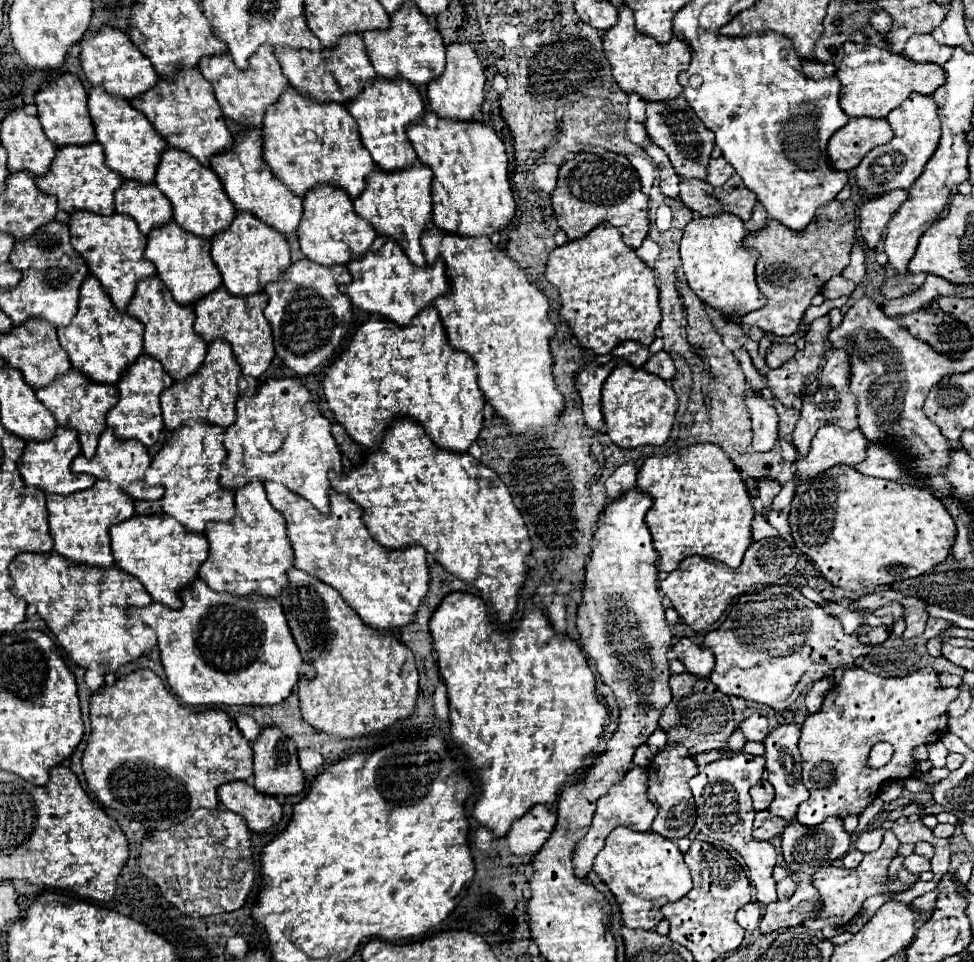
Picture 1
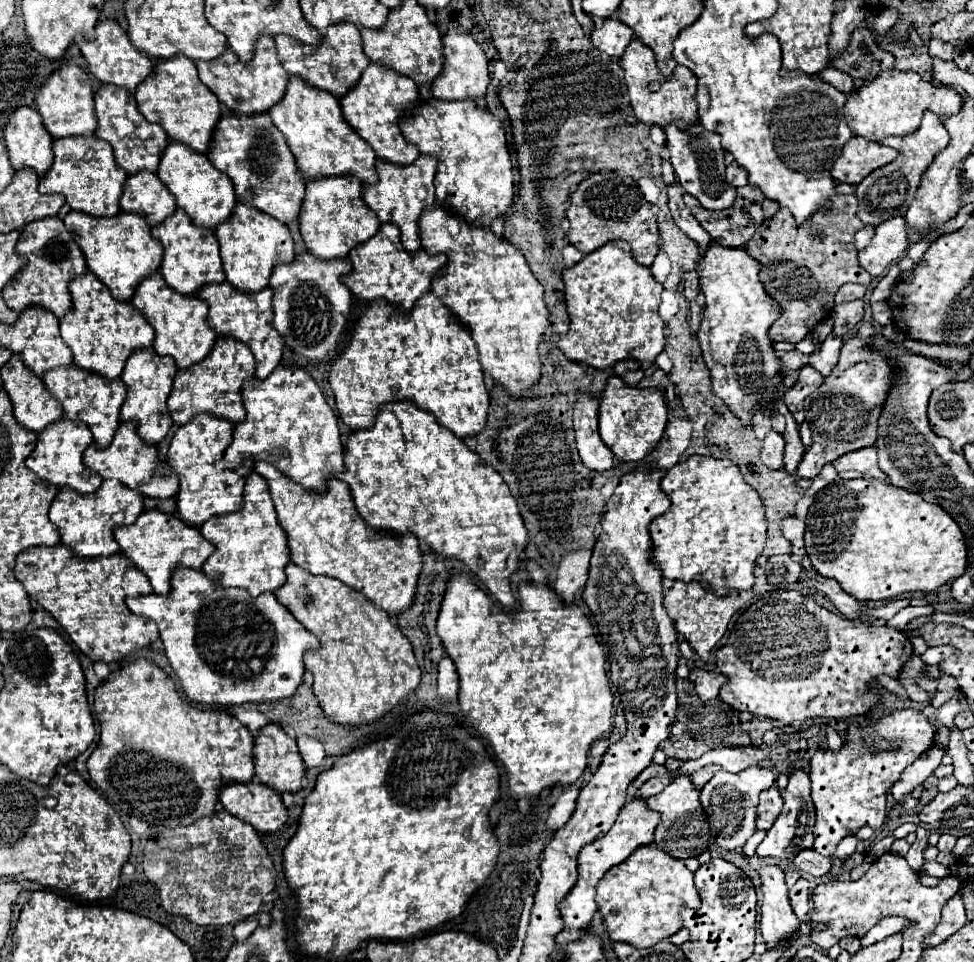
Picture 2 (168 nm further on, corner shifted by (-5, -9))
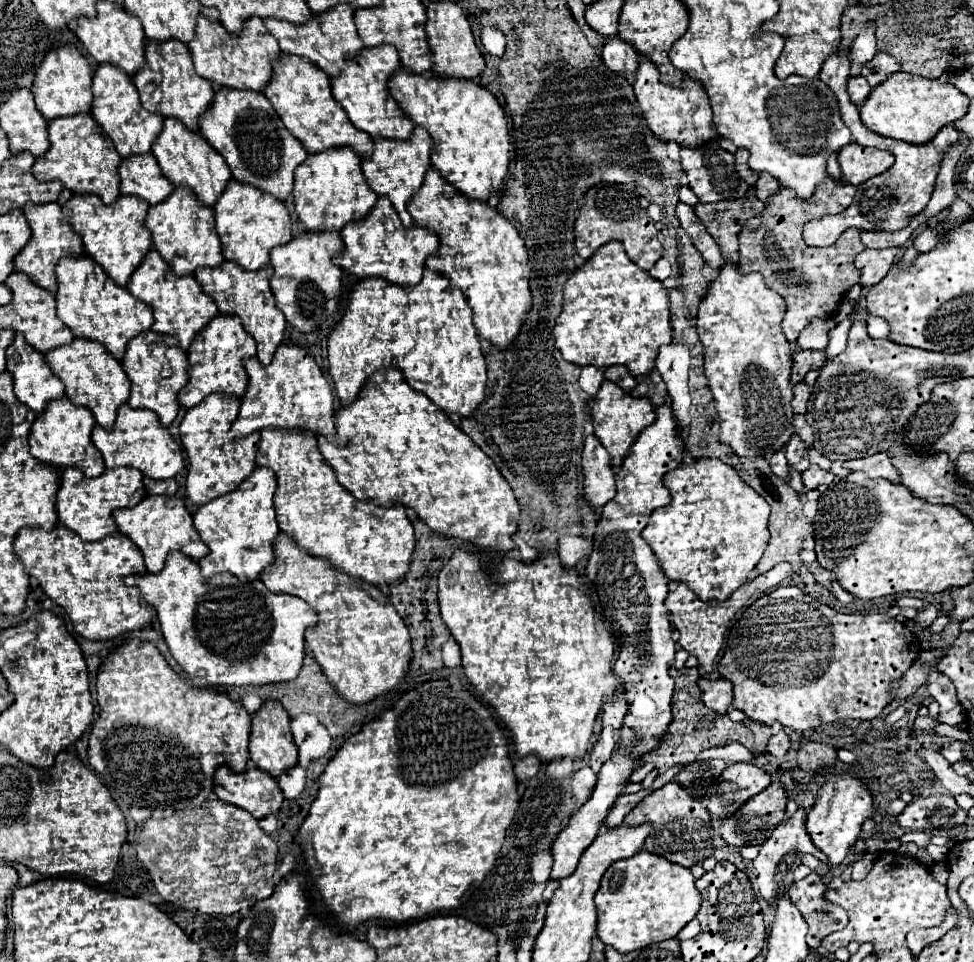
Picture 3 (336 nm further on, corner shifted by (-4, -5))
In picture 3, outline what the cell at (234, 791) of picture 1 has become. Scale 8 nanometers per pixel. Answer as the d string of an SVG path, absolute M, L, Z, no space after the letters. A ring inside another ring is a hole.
M220 767L214 775L214 793L220 801L250 811L256 819L280 811L284 801L276 779L262 773L258 767L250 767L242 773L232 773L228 767Z

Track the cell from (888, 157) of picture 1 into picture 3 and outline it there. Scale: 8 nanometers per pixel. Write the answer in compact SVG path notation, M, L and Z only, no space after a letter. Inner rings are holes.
M838 45L838 49L826 59L818 77L836 93L842 121L852 131L852 141L858 145L886 149L896 157L896 163L886 173L872 177L870 181L864 181L862 185L858 185L856 197L846 211L836 213L836 215L824 215L824 217L808 221L804 225L804 241L806 241L806 245L812 245L812 247L832 245L840 237L840 233L844 233L850 227L866 229L866 231L870 231L870 229L874 229L874 231L902 229L908 223L908 219L914 217L916 213L920 213L926 207L926 203L930 201L934 181L936 181L936 175L940 169L938 163L942 159L942 153L948 145L952 145L958 139L958 131L954 129L952 123L942 127L928 143L922 143L922 145L914 145L914 143L906 143L906 141L898 141L898 139L888 139L888 137L872 133L870 129L866 129L862 125L862 121L858 117L858 107L848 99L848 93L846 93L846 77L848 75L850 75L850 49L842 49Z

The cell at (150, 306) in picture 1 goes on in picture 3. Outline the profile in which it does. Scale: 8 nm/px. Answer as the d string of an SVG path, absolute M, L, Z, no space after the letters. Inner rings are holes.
M154 249L144 257L144 261L140 263L140 267L130 277L128 291L136 299L144 301L152 309L152 313L154 313L152 331L176 337L178 339L178 347L182 351L188 351L188 347L192 345L196 333L200 333L202 329L206 329L206 325L218 315L214 299L208 297L202 291L202 287L198 285L198 281L194 279L194 275L188 275L188 277L174 275L170 271L170 267L164 263L164 259Z

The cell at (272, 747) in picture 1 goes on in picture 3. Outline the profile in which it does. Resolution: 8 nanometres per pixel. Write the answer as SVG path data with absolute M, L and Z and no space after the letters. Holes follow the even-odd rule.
M264 701L260 711L252 717L252 733L250 733L250 759L258 769L266 771L274 779L278 779L284 771L290 771L298 765L298 749L294 745L294 737L290 731L290 717L286 709L278 701Z

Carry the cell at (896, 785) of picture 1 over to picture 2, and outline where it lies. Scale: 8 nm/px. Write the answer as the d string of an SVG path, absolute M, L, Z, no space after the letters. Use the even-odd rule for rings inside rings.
M931 747L913 765L909 765L901 773L899 780L891 787L891 793L893 793L897 802L901 802L905 796L911 793L917 785L921 785L941 765L941 757L943 757L943 749Z

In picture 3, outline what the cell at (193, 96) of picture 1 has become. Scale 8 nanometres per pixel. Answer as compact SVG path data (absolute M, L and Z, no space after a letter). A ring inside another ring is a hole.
M170 39L162 43L146 41L146 61L142 69L134 75L134 85L140 93L140 101L146 111L160 113L162 117L178 119L194 133L198 133L200 117L214 99L212 83L194 71L188 47L178 39Z

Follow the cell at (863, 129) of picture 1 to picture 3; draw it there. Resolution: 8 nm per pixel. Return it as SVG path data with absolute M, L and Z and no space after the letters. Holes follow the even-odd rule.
M850 143L840 149L838 163L844 175L844 181L852 185L860 185L866 179L884 173L894 163L894 155L888 151L878 151L874 147L860 147L858 143Z

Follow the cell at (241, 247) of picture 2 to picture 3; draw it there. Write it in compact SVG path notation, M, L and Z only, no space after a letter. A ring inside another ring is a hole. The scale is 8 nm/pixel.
M230 181L222 197L214 205L216 213L216 231L222 241L222 253L226 261L240 265L246 271L258 271L270 263L270 249L284 245L292 239L290 235L290 215L282 201L270 193L262 193L252 185L242 185Z

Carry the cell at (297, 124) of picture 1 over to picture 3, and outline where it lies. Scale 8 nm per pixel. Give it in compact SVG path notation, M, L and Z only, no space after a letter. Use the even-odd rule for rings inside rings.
M282 55L282 59L274 63L274 77L264 95L282 119L284 127L304 145L308 153L350 147L358 157L370 157L374 149L372 137L364 131L358 131L350 123L344 109L332 97L330 79L324 75L324 71L320 71L316 65L310 65L306 59L300 59L296 55Z

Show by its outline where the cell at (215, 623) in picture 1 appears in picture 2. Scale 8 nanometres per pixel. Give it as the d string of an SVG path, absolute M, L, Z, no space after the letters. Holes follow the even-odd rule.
M177 567L171 573L171 591L167 597L159 597L155 593L127 597L127 607L133 613L147 615L157 623L167 659L177 673L185 695L203 705L243 705L287 699L303 681L303 653L319 647L319 639L307 631L287 611L287 607L275 599L273 593L251 597L245 589L219 587L203 571L187 567Z

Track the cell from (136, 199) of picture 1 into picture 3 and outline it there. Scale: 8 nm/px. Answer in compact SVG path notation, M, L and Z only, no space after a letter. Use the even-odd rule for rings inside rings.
M152 153L124 159L118 173L120 173L120 193L140 197L148 205L160 203L174 191L174 185L162 175Z

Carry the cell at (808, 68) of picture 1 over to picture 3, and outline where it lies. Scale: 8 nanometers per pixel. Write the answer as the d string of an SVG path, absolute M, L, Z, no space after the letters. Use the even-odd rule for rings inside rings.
M858 75L858 77L848 77L848 95L852 103L862 103L870 93L870 85L868 81Z

